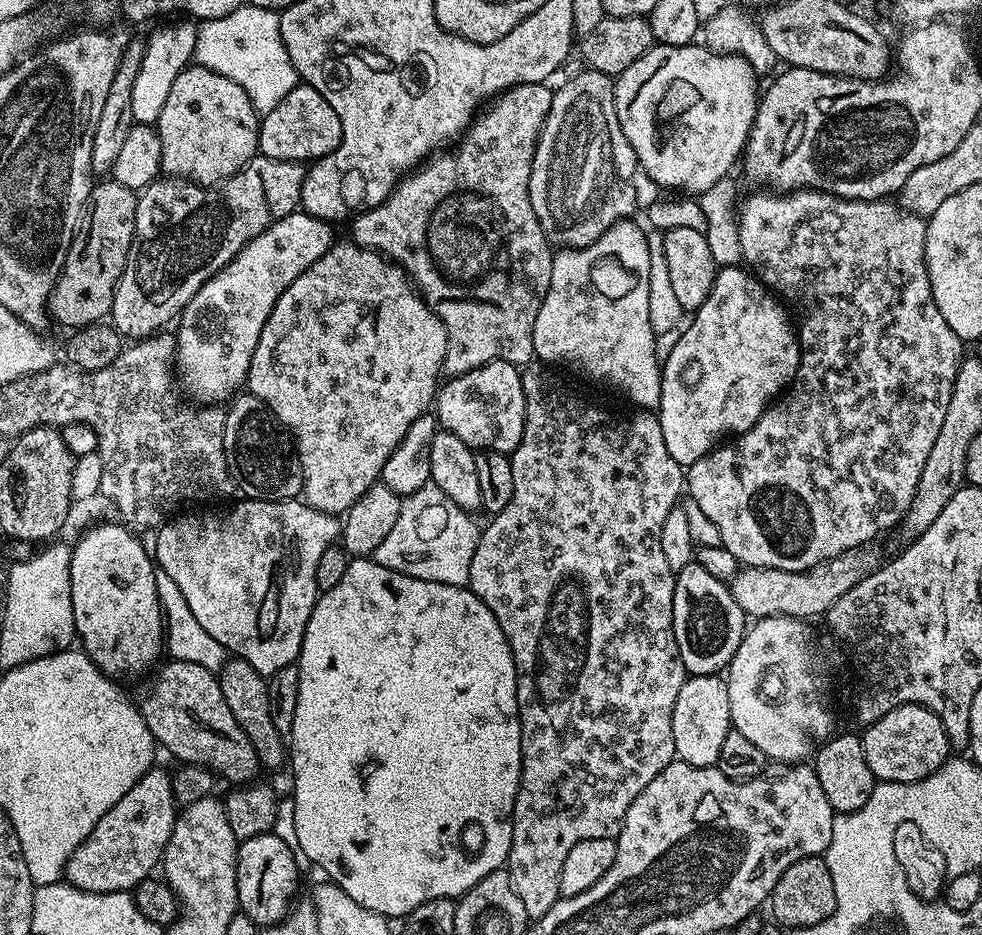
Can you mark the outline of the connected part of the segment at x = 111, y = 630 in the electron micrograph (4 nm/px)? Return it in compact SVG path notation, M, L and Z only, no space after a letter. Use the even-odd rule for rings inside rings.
M120 522L96 524L70 551L73 622L83 651L112 678L151 669L161 659L166 625L156 585L157 565L143 539Z

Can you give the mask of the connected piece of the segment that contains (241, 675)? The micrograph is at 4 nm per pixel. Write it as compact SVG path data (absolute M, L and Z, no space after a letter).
M239 658L225 659L220 667L218 679L222 686L222 698L226 698L226 706L230 706L230 714L242 726L246 738L254 746L254 750L260 759L261 769L285 767L286 764L286 740L274 726L270 718L270 698L268 697L269 681L261 672L254 670L250 662Z

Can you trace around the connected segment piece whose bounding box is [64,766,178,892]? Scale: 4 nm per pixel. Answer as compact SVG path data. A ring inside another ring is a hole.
M153 766L115 806L109 810L94 826L94 830L74 850L64 868L64 876L69 880L73 889L82 892L128 892L142 881L153 875L152 867L157 867L164 847L170 842L170 834L176 825L178 805L172 789L172 776L164 768Z

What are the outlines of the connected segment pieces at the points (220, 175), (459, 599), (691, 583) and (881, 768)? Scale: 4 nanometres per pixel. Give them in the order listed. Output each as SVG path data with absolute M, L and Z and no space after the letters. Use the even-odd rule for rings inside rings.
M189 66L174 78L166 106L154 125L160 135L160 166L169 177L193 184L219 185L257 155L258 113L240 86L209 68Z
M356 558L349 563L346 574L342 574L342 582L334 586L334 590L320 592L316 598L316 604L310 614L310 622L304 631L302 646L298 657L298 706L294 710L294 722L292 723L292 735L290 737L290 768L292 764L292 828L296 831L294 844L308 860L313 860L331 883L338 885L354 902L366 906L366 910L377 912L379 916L393 918L392 916L407 917L418 906L422 906L431 900L452 900L469 892L479 880L486 878L486 874L501 871L507 865L510 854L510 842L512 841L512 811L516 805L516 795L520 789L520 779L524 770L524 758L522 754L522 726L520 725L520 706L518 704L518 676L516 675L516 663L514 654L510 650L510 642L506 634L502 632L502 626L498 626L498 618L479 600L472 589L458 584L443 584L437 580L419 580L413 576L407 576L401 572L395 572L389 568L381 568L372 558Z
M695 562L676 573L674 586L674 638L678 642L685 673L714 676L723 673L734 658L746 631L744 611L734 602L727 583Z
M903 704L863 729L864 753L877 781L913 784L934 774L950 758L950 741L944 723L921 704Z

